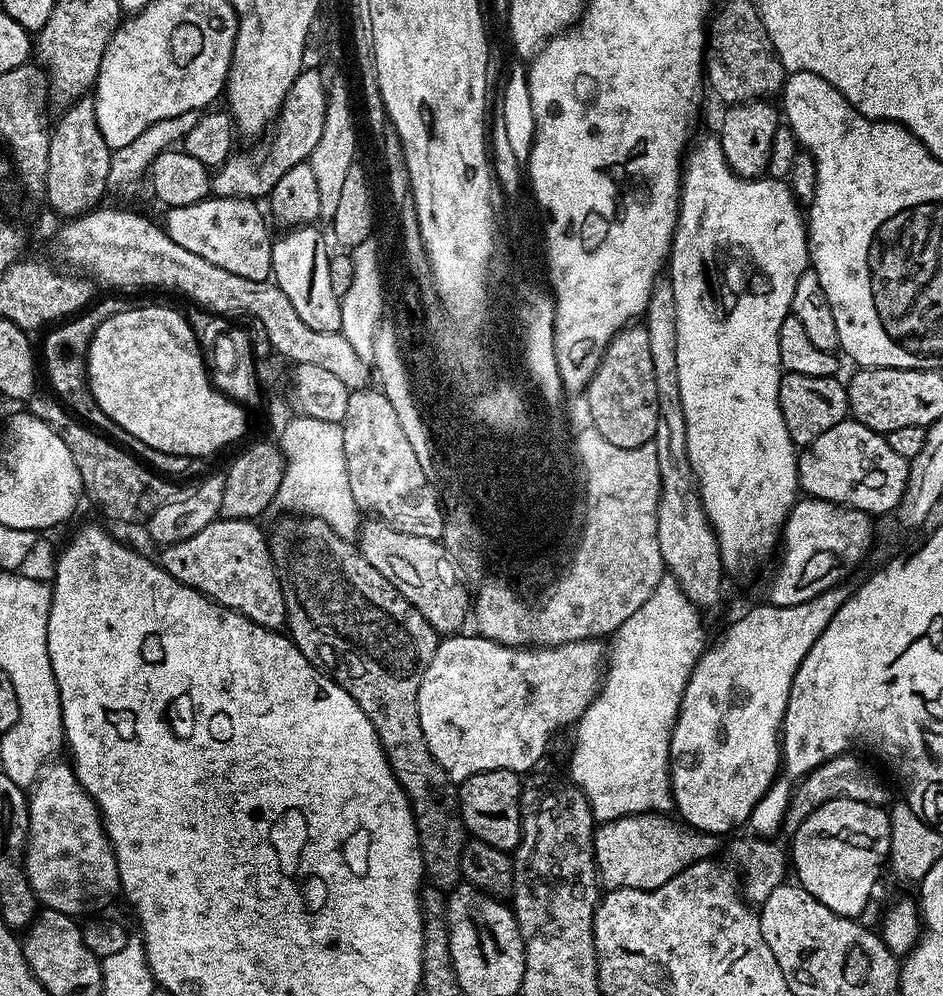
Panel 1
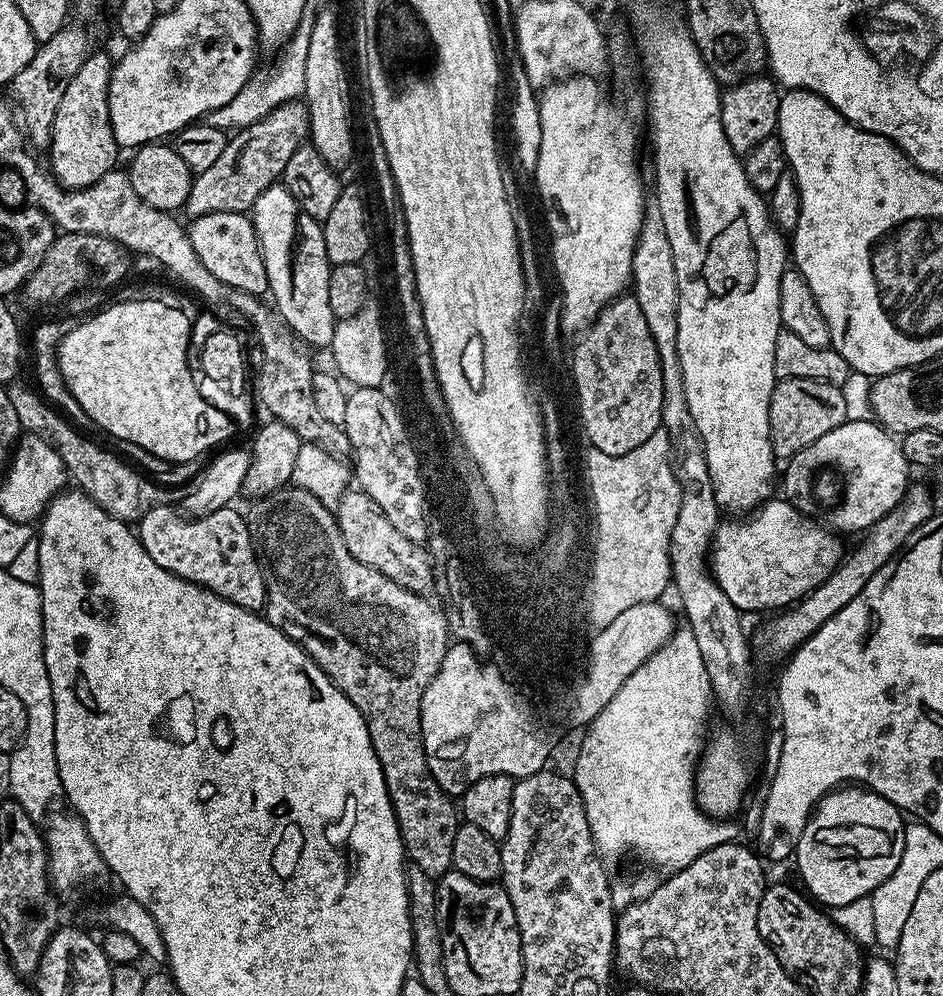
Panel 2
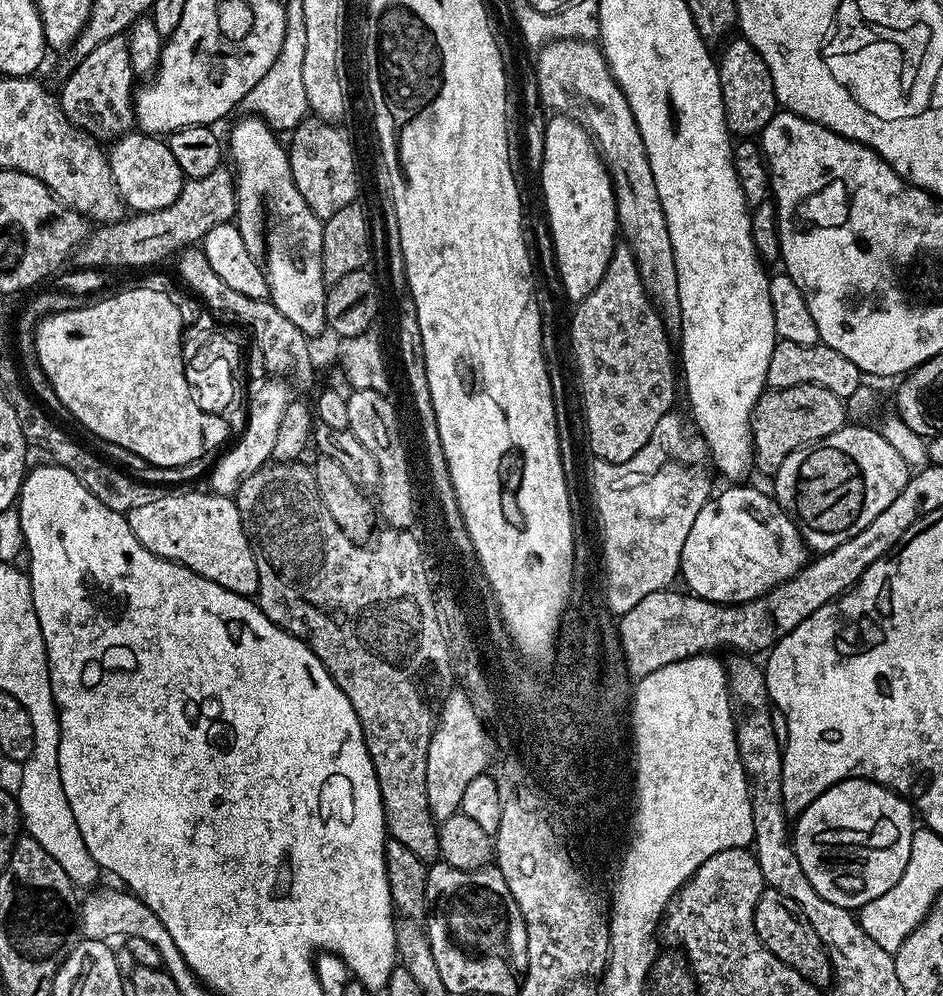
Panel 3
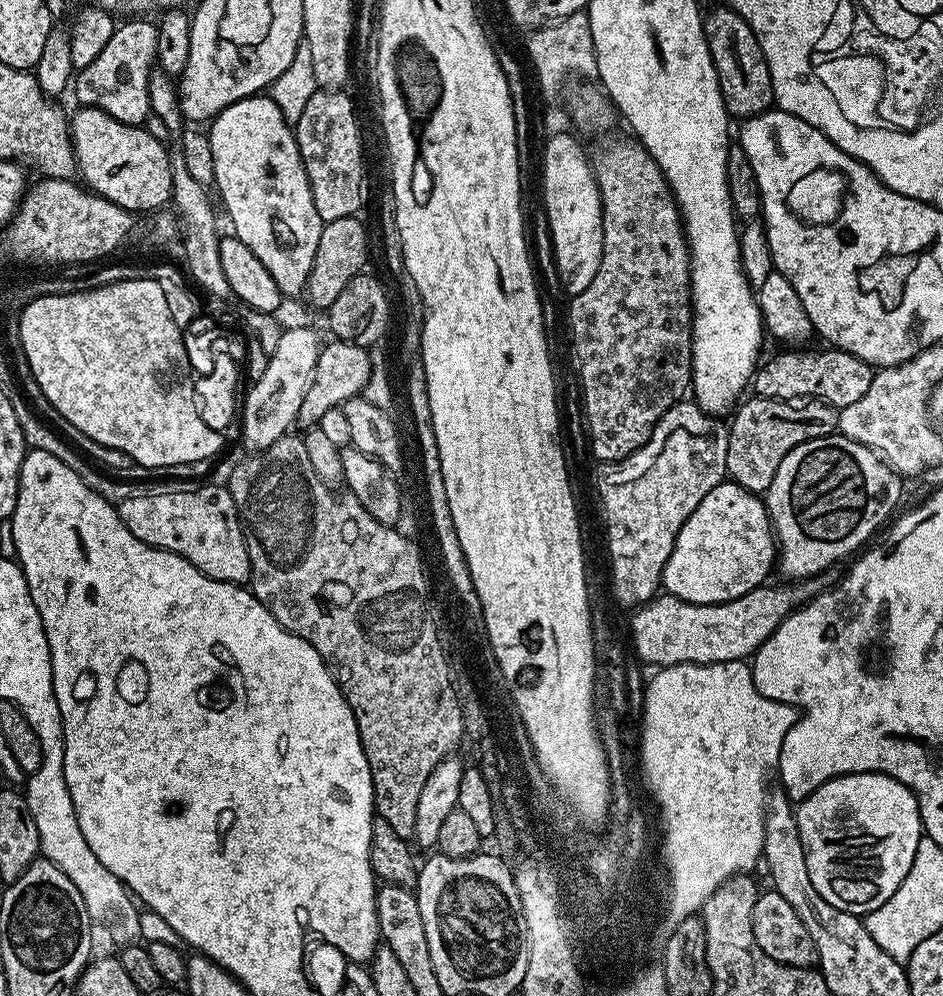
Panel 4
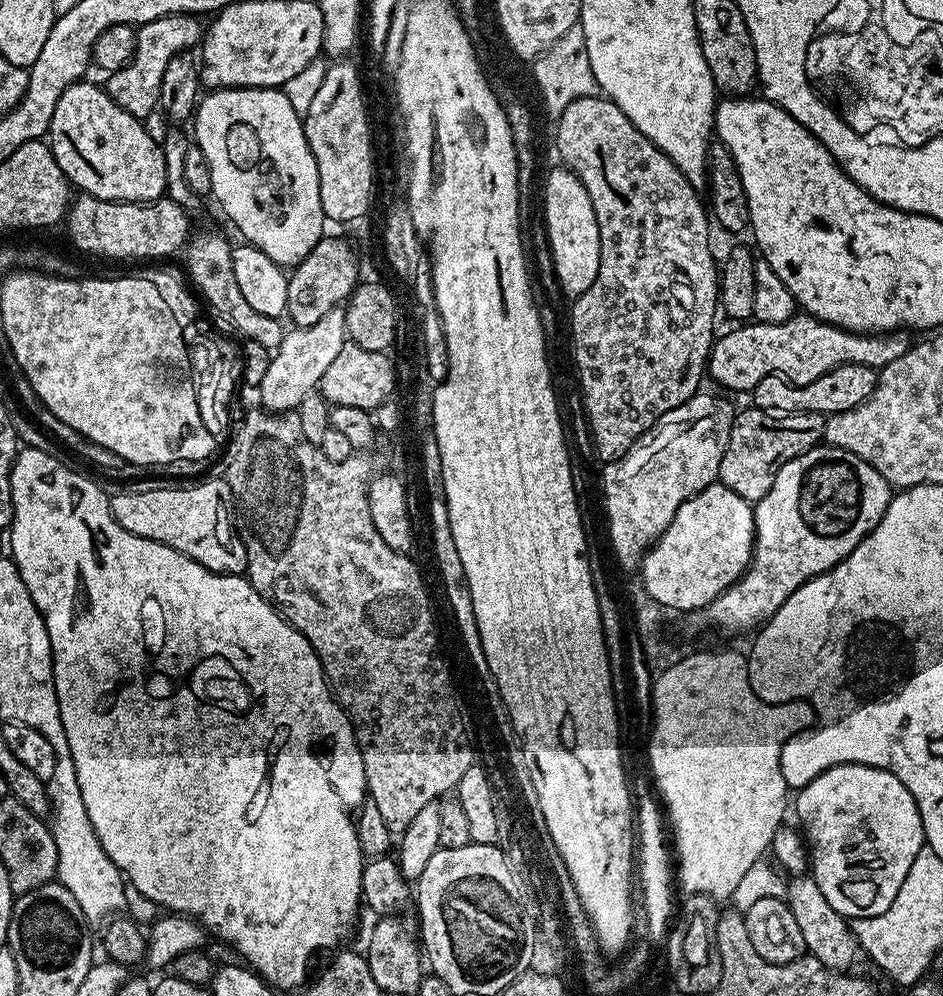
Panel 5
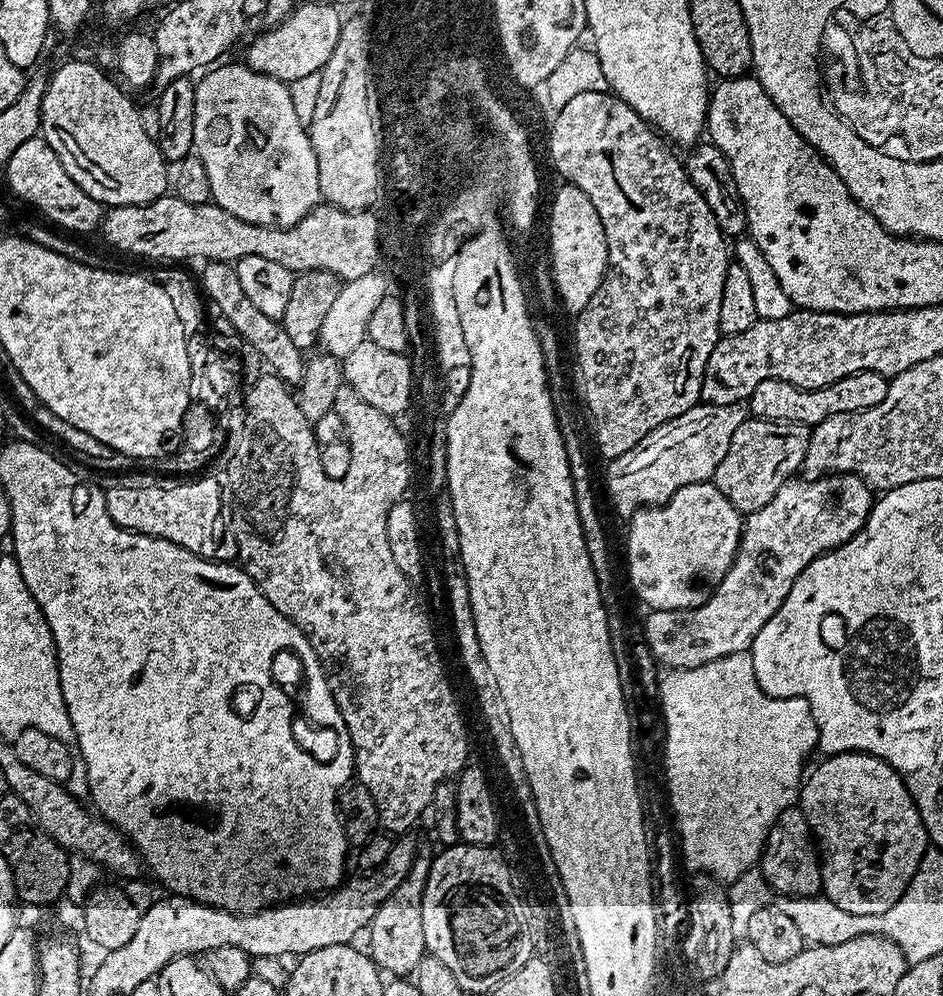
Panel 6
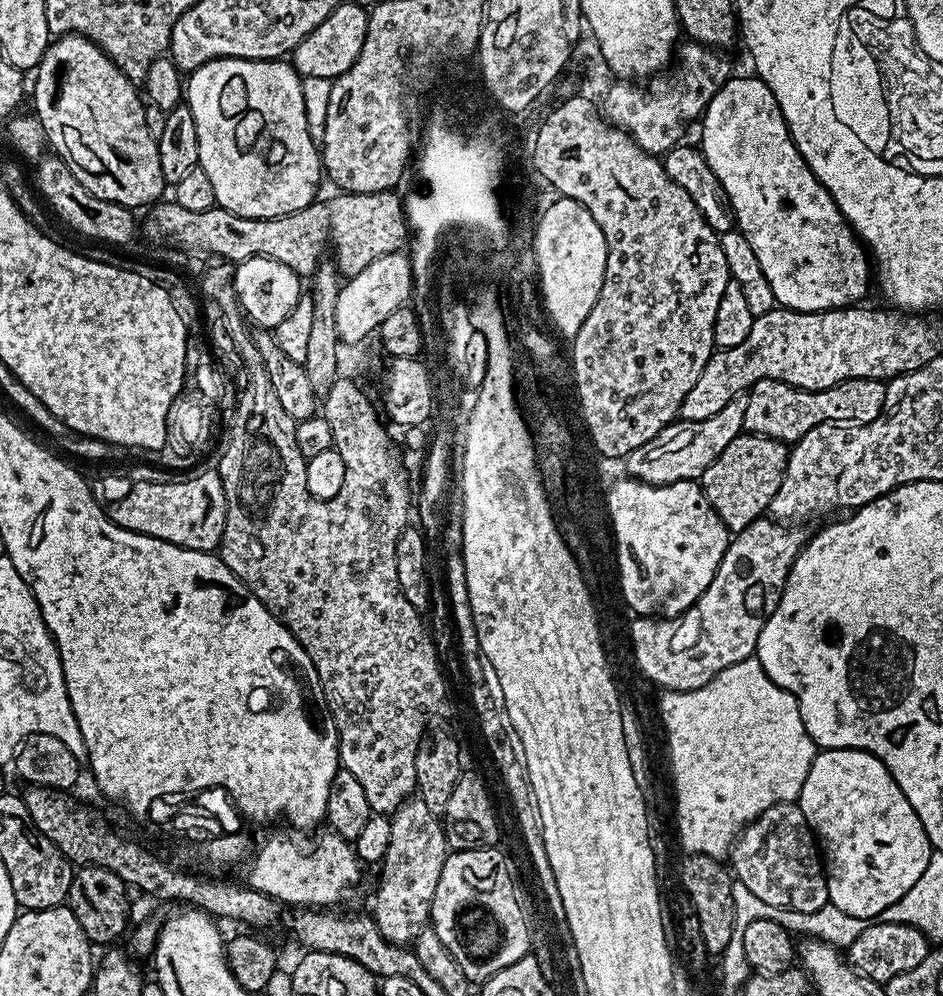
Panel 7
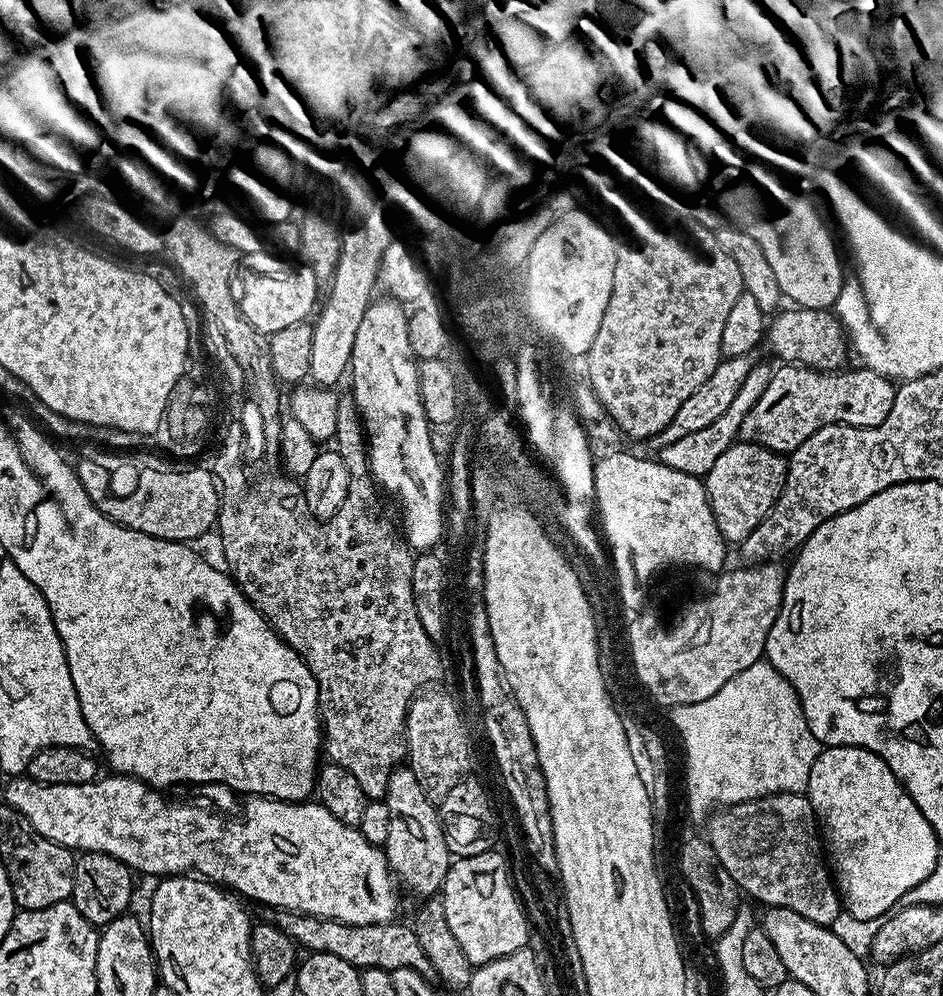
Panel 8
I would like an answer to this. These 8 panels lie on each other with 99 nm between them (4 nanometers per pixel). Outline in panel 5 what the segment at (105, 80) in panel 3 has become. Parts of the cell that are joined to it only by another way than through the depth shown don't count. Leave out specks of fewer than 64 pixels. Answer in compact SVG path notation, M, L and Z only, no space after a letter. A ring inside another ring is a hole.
M163 16L154 18L154 22L146 22L136 28L136 46L132 49L132 59L122 65L117 72L107 77L106 91L122 110L126 110L134 118L144 120L160 103L160 87L162 73L166 70L170 58L179 52L192 50L201 43L202 24L194 16Z

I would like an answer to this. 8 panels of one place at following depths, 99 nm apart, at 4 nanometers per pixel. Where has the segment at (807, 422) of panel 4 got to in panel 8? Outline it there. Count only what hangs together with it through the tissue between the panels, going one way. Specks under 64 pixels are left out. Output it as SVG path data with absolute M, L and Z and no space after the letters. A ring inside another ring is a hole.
M753 440L733 442L730 446L726 446L726 450L722 450L722 454L718 454L718 458L714 458L714 462L710 462L702 481L704 495L712 506L713 514L729 533L748 532L756 523L759 525L763 521L766 510L770 510L774 498L778 498L778 494L782 490L787 465L788 452L783 447Z

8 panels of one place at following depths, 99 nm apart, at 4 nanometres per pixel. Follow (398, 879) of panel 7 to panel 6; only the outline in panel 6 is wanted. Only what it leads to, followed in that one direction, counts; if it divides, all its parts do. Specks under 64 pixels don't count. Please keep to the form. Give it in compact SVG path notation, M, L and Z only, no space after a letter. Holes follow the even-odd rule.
M417 855L414 866L410 874L406 874L402 886L398 886L398 890L394 890L394 894L390 894L390 898L386 898L382 906L378 906L378 914L374 914L372 923L366 929L367 951L381 973L389 977L404 978L415 973L418 962L422 962L426 954L422 938L422 894L426 890L429 863L427 855Z

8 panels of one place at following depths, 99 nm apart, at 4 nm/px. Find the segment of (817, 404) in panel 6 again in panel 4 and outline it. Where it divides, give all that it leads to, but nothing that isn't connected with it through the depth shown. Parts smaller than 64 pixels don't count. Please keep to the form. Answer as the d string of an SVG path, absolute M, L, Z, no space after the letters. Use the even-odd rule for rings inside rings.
M828 346L823 350L825 352L788 350L792 352L780 352L768 361L765 359L755 369L750 381L751 391L754 390L756 396L764 396L767 400L825 400L837 410L858 402L858 398L863 398L866 390L870 390L874 375L872 365L841 348Z

